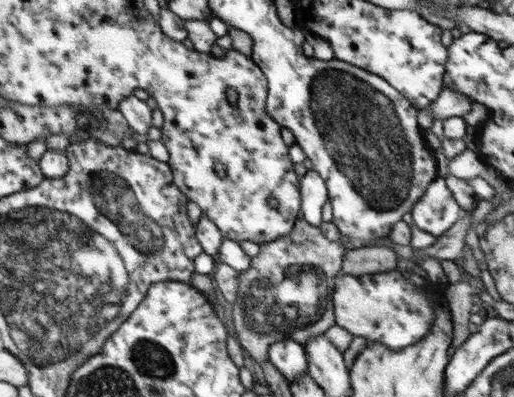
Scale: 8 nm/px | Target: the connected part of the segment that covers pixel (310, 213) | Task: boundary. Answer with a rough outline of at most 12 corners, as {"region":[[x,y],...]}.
{"region":[[314,169],[303,176],[303,214],[320,225],[329,200],[324,179]]}

